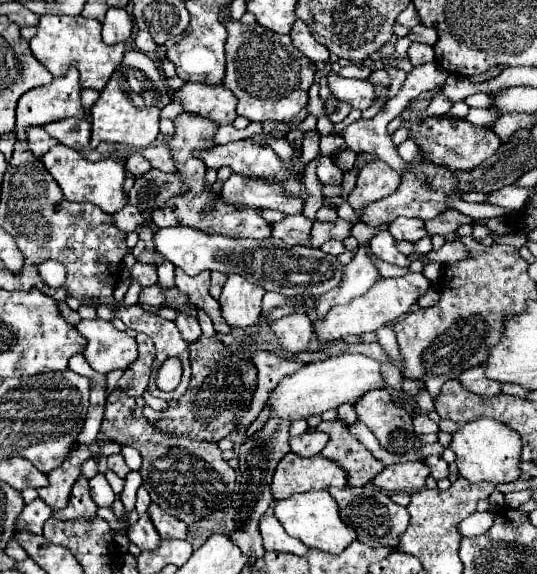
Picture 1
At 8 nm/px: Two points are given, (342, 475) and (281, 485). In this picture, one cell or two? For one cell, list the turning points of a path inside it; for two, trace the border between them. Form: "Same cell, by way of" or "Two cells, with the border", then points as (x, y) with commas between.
Same cell, by way of (310, 472)

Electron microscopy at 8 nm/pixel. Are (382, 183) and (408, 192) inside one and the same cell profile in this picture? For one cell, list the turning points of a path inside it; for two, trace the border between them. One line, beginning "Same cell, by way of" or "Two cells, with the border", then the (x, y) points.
Two cells, with the border (356, 211), (364, 207), (365, 204), (387, 198), (396, 192), (401, 184), (401, 173)

